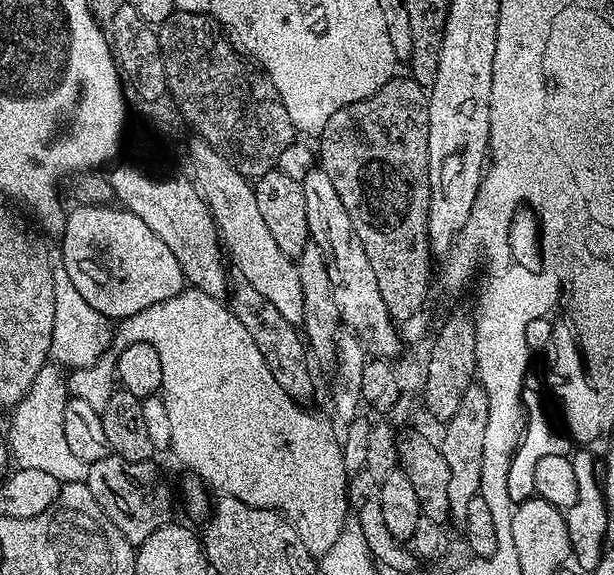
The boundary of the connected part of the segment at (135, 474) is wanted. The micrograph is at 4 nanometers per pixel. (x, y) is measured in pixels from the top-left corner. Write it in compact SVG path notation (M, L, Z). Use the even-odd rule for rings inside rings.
M113 453L89 464L85 485L96 497L96 505L104 509L108 521L120 529L131 545L143 543L156 529L171 522L170 487L162 480L154 461L128 461Z

